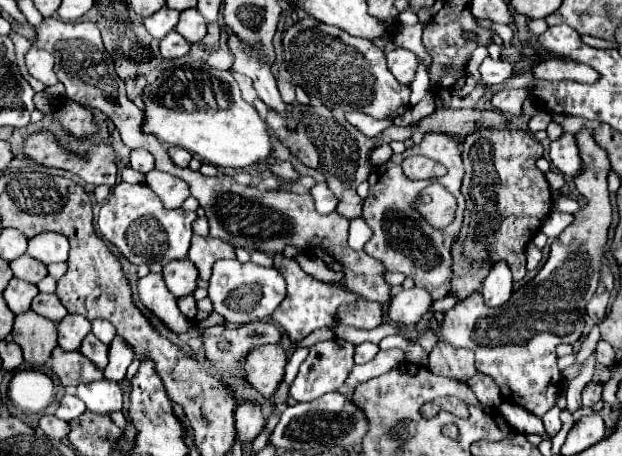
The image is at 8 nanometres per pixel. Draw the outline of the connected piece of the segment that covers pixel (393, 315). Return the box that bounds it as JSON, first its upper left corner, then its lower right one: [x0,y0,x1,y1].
[387,288,433,326]

